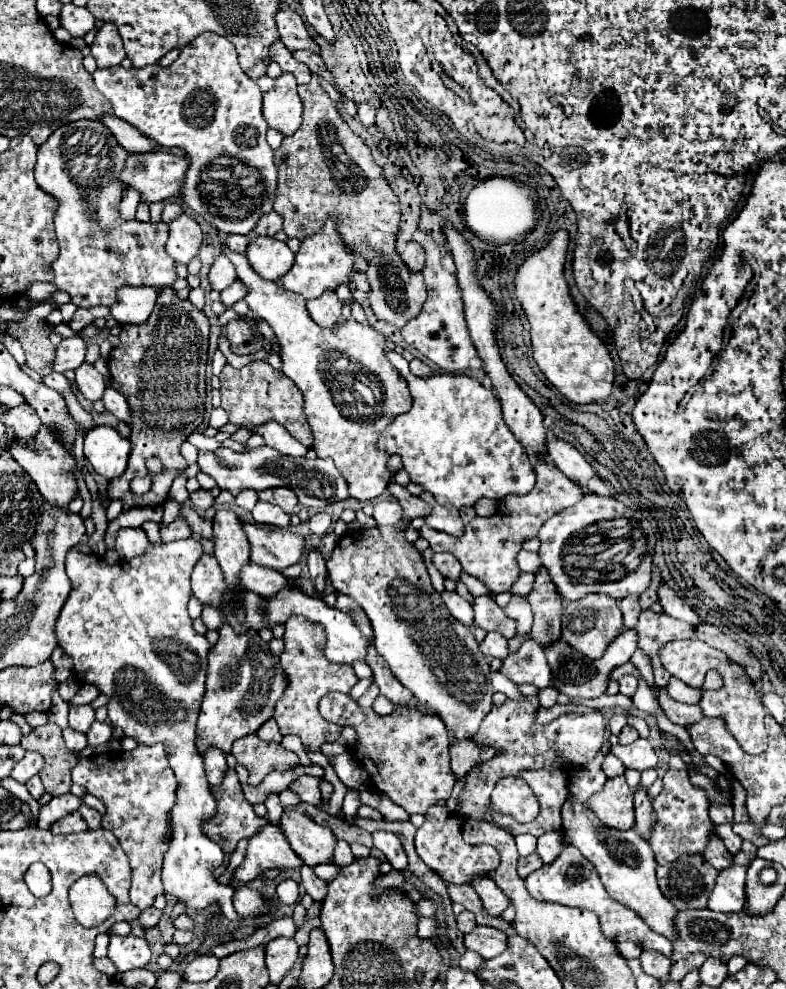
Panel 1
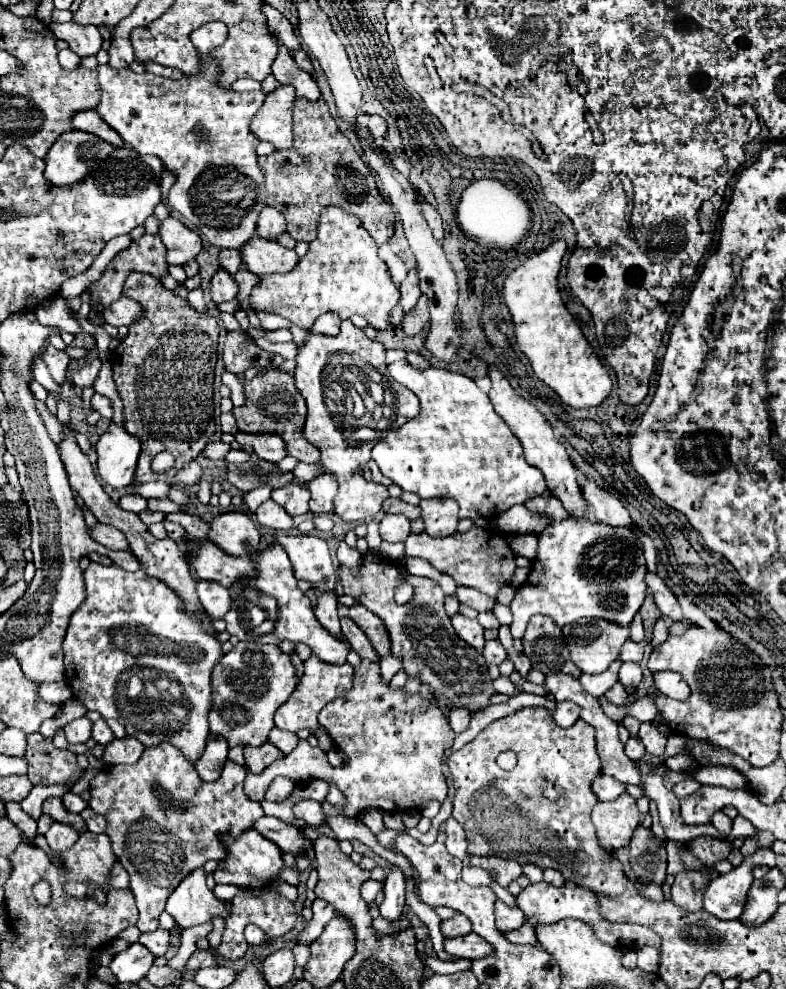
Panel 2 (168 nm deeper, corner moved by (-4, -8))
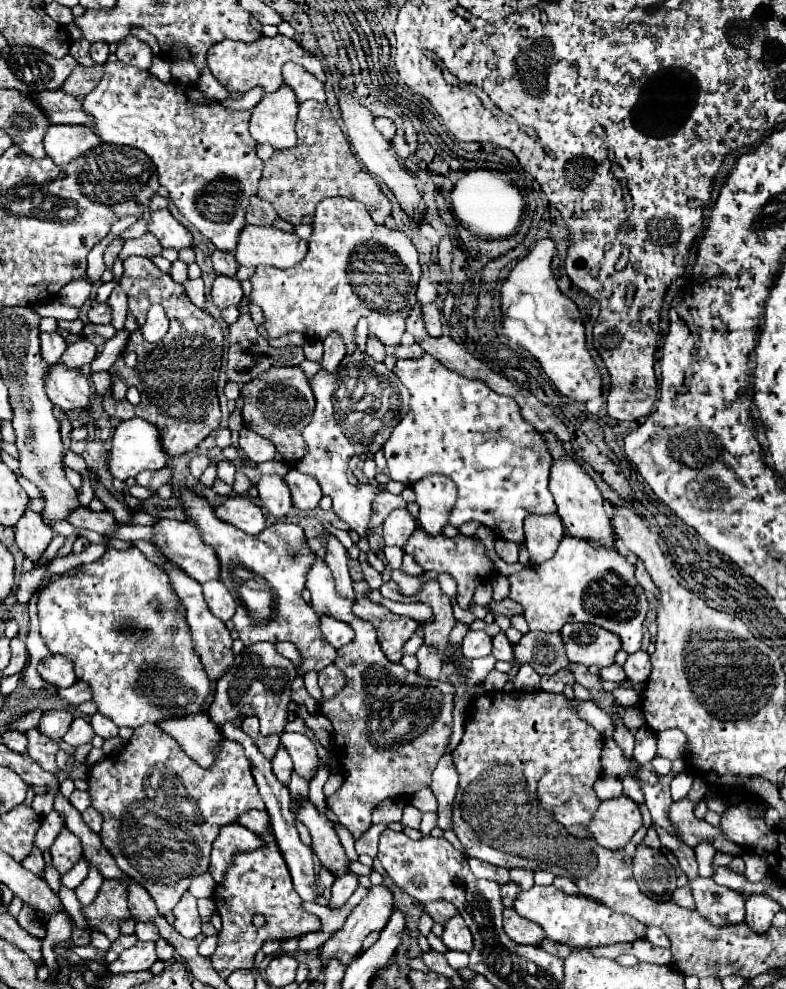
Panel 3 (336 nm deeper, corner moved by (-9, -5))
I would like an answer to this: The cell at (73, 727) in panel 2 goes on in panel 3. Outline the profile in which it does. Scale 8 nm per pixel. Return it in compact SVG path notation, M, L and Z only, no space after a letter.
M76 717L76 719L72 721L68 733L66 733L62 739L64 739L64 743L68 743L70 747L76 749L76 747L80 747L80 745L84 745L84 743L90 743L90 741L94 739L94 729L92 729L92 725L90 725L86 719Z

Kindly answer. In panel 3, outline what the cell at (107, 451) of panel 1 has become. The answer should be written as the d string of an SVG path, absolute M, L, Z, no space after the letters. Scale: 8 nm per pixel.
M140 417L122 421L112 435L112 449L110 449L110 473L112 477L126 481L128 477L136 477L140 471L146 469L162 469L170 461L170 455L164 451L160 443L160 431L154 423L148 423Z

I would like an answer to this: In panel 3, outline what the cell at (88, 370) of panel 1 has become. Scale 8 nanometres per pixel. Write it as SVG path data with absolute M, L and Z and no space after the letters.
M80 339L76 343L68 343L62 363L70 365L70 369L84 369L88 367L96 357L96 347L88 339Z

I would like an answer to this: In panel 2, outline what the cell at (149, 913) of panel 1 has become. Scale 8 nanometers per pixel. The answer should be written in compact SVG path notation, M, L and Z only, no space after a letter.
M157 928L153 932L143 932L139 942L143 946L147 946L155 956L163 956L169 948L169 930L165 928Z

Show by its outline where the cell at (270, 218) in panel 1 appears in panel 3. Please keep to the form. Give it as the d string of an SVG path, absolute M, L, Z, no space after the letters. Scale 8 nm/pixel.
M252 195L250 197L250 205L246 209L246 221L248 223L254 223L254 225L272 225L272 221L276 219L278 215L274 213L272 205L264 199L260 199L258 195Z

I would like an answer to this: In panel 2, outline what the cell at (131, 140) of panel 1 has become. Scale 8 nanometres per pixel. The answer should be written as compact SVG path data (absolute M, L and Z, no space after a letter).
M95 110L93 112L79 112L77 116L73 116L73 126L77 130L91 132L91 134L99 136L101 140L107 140L115 148L125 146L125 142L121 140L121 136L117 132L113 132L113 128L109 128L109 124L105 124L105 120L101 120L101 116L97 116Z

